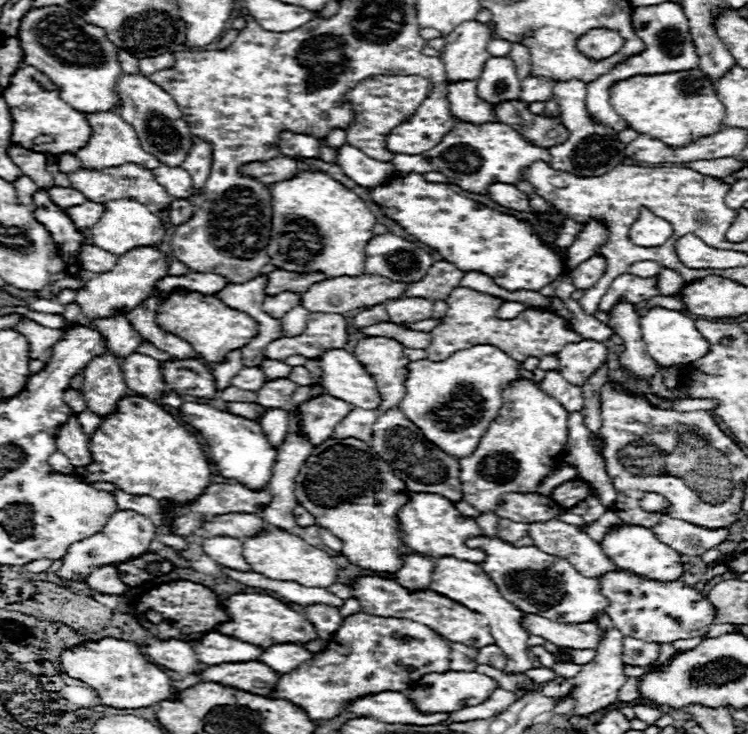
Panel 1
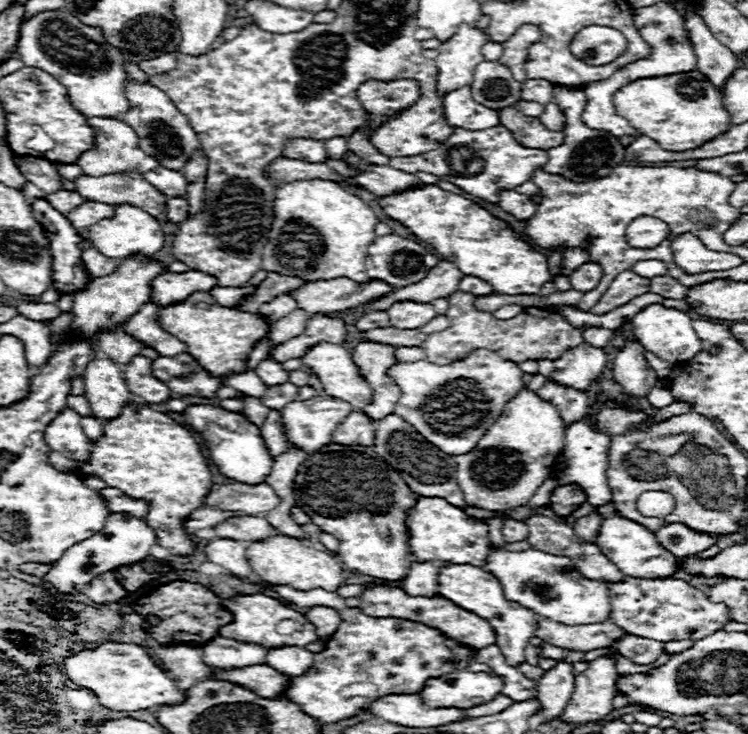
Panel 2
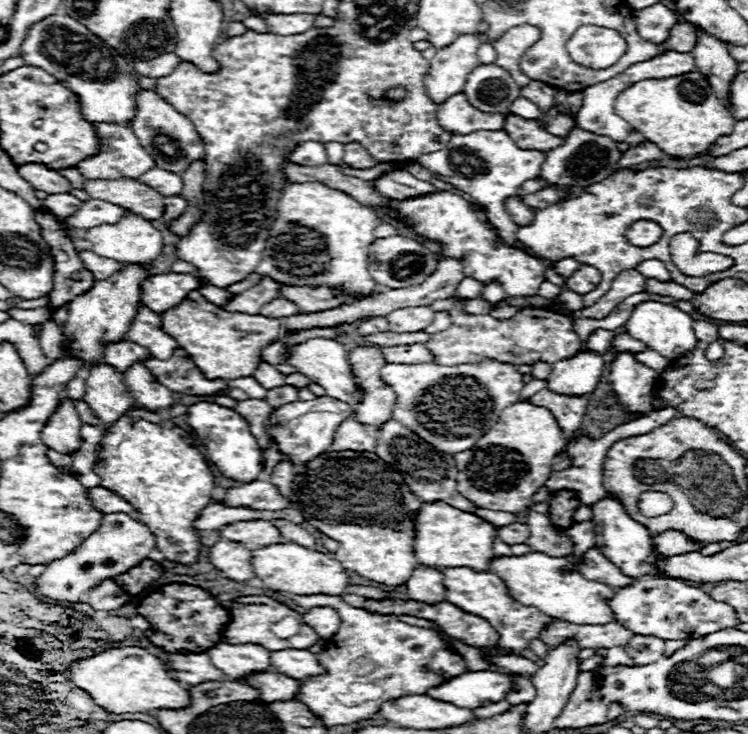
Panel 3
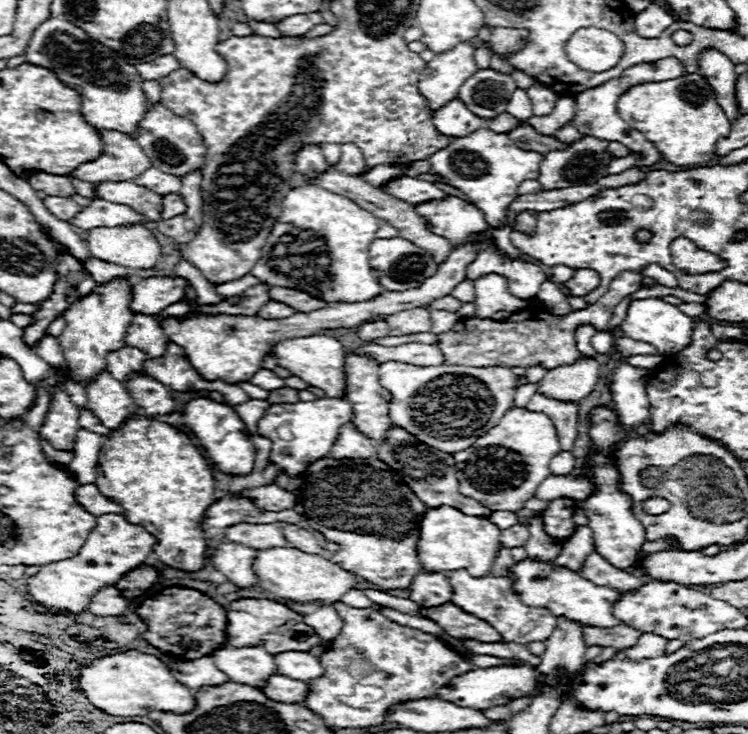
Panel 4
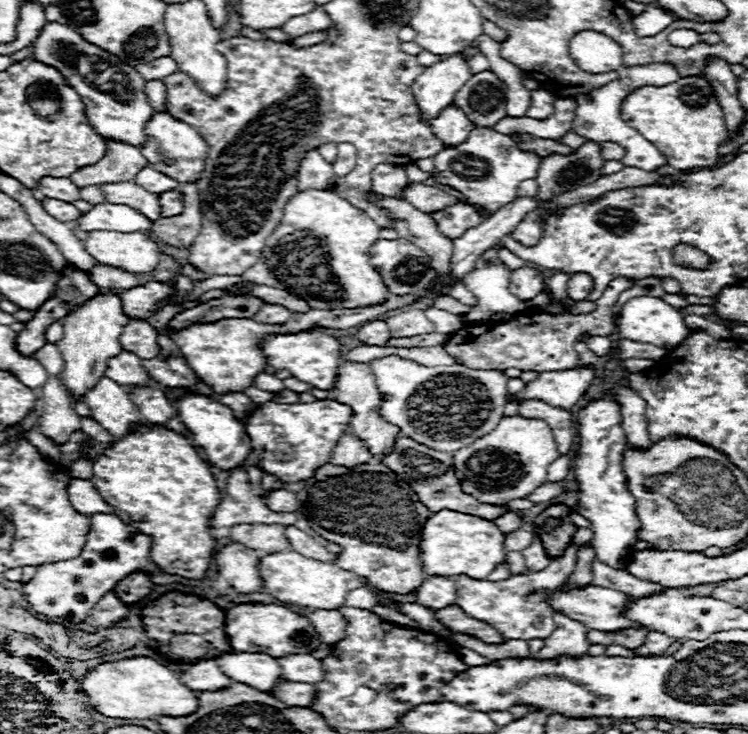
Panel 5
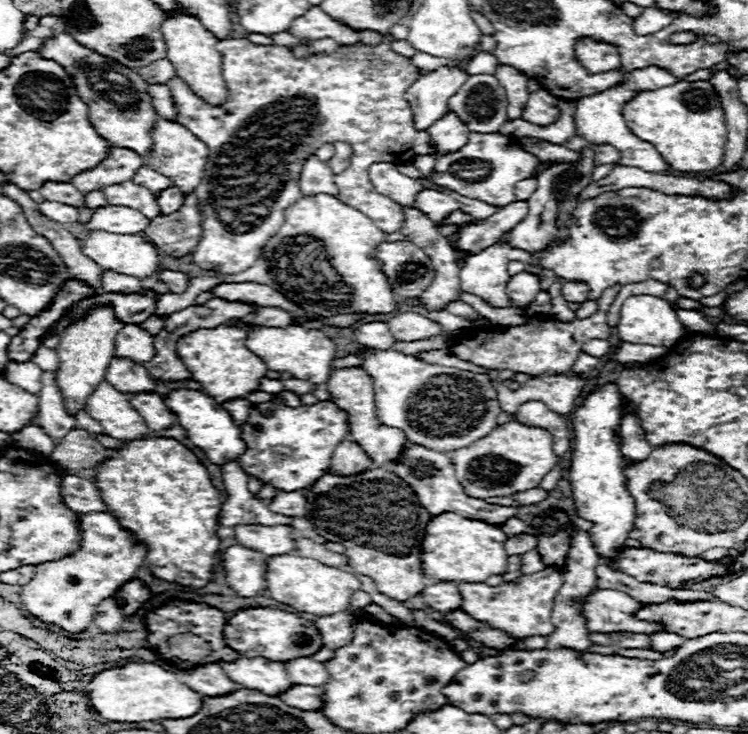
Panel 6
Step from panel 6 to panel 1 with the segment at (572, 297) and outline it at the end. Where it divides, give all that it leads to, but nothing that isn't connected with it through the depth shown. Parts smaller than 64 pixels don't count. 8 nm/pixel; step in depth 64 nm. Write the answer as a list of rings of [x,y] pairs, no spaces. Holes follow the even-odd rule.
[[[594,254],[592,258],[584,260],[582,264],[578,264],[574,270],[570,270],[570,278],[574,282],[574,286],[578,290],[586,290],[590,286],[594,286],[598,282],[598,278],[602,278],[606,268],[606,260],[600,254]]]

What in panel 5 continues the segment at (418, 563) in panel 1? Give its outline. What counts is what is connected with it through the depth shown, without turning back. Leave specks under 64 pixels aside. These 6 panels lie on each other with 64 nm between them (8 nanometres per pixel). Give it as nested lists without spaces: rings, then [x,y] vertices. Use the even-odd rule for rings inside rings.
[[[428,576],[418,588],[416,588],[416,600],[418,604],[438,610],[444,606],[452,606],[456,600],[456,588],[452,578],[444,576]]]

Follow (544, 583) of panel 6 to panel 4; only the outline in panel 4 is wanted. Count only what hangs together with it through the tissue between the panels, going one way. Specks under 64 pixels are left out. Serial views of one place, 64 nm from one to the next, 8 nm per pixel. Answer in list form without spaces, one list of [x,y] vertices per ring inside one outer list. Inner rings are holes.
[[[576,526],[572,536],[566,542],[566,548],[562,556],[558,556],[556,564],[566,564],[566,568],[578,570],[582,566],[582,560],[586,560],[588,552],[594,550],[594,538],[590,526]],[[454,570],[454,572],[448,572],[446,576],[452,586],[450,602],[456,604],[458,608],[462,608],[464,612],[470,612],[472,616],[480,616],[490,626],[494,626],[502,634],[502,642],[526,644],[526,642],[534,642],[534,640],[544,640],[556,628],[556,618],[550,612],[546,612],[544,608],[526,608],[518,600],[518,596],[512,590],[510,578],[490,576],[490,574],[476,578],[472,574],[468,574],[466,570]]]

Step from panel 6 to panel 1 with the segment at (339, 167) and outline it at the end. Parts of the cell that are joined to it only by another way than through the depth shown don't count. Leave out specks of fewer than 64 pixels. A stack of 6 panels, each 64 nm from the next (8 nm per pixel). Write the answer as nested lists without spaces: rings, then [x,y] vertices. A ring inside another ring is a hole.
[[[372,76],[362,80],[356,88],[348,90],[344,100],[356,112],[354,122],[346,128],[346,142],[362,148],[366,156],[374,156],[374,160],[390,162],[394,154],[386,148],[386,138],[392,128],[400,126],[402,122],[410,120],[422,100],[428,98],[432,90],[432,82],[422,76]]]

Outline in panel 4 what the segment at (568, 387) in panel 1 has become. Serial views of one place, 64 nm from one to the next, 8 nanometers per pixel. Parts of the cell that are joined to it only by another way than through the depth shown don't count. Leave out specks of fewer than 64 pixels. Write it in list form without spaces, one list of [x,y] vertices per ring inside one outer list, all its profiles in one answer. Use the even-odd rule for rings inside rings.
[[[534,394],[526,408],[536,410],[536,412],[546,412],[550,420],[554,420],[554,426],[558,428],[562,450],[572,450],[576,434],[578,434],[578,412],[580,412],[578,402],[562,402],[562,400],[542,396],[542,394]]]

